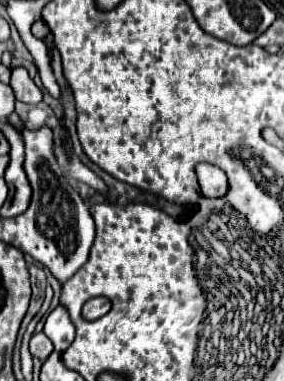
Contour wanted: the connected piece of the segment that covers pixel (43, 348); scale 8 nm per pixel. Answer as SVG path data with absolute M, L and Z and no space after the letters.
M41 332L41 334L35 334L31 338L31 354L39 360L47 360L47 356L53 352L53 344L51 340Z

